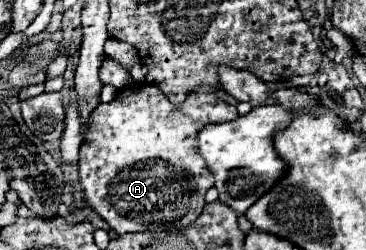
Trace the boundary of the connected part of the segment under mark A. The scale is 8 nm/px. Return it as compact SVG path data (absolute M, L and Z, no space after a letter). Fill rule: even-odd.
M134 83L126 87L112 103L100 103L92 113L86 141L80 149L80 185L90 207L118 233L164 231L174 227L188 227L198 219L206 205L206 191L214 187L214 175L198 153L196 135L210 123L234 121L236 107L222 101L214 93L194 93L182 105L174 105L156 85Z

